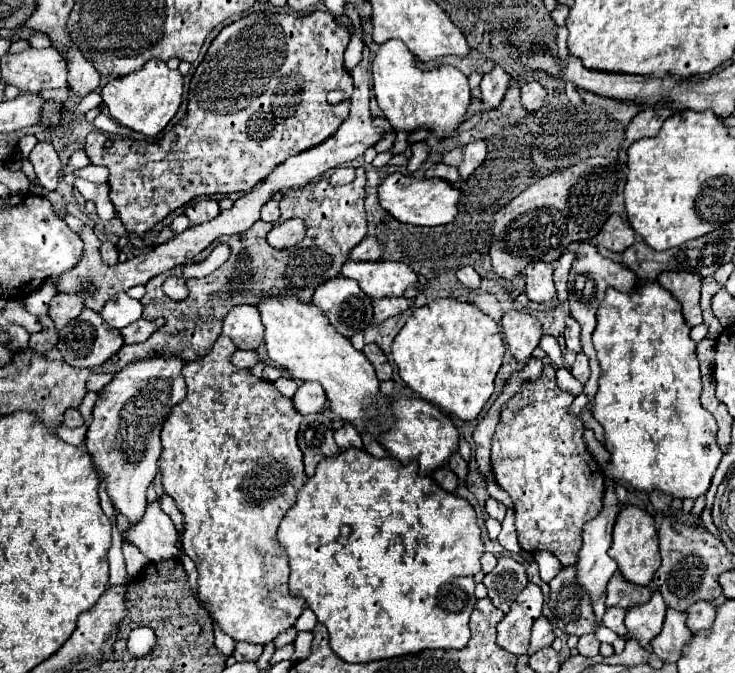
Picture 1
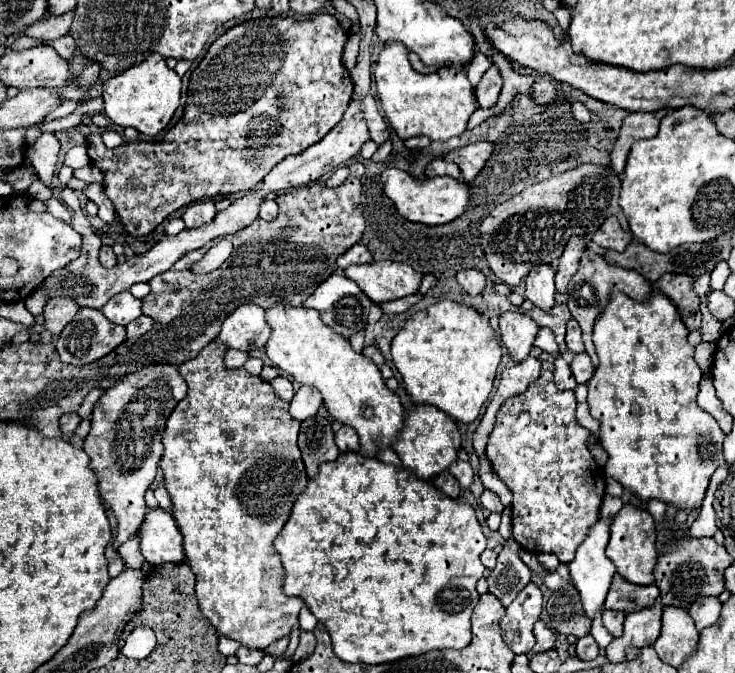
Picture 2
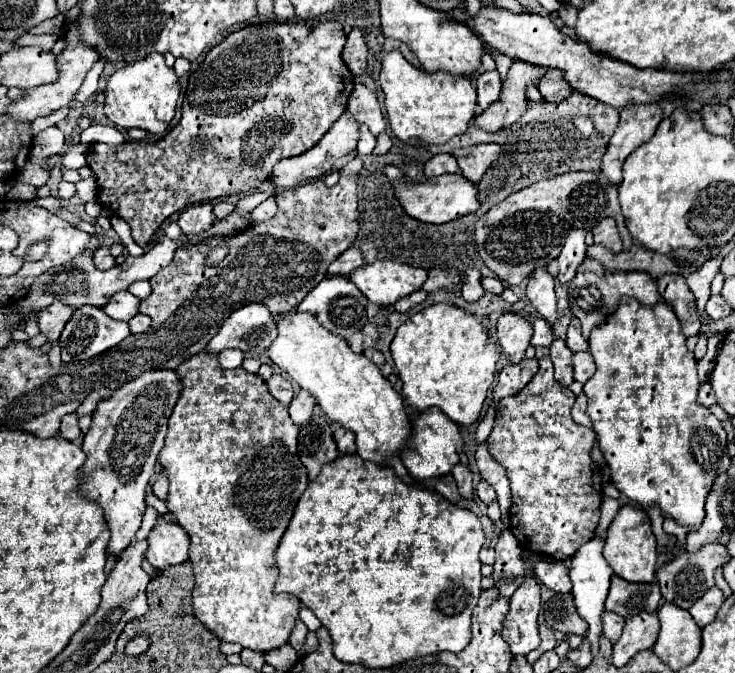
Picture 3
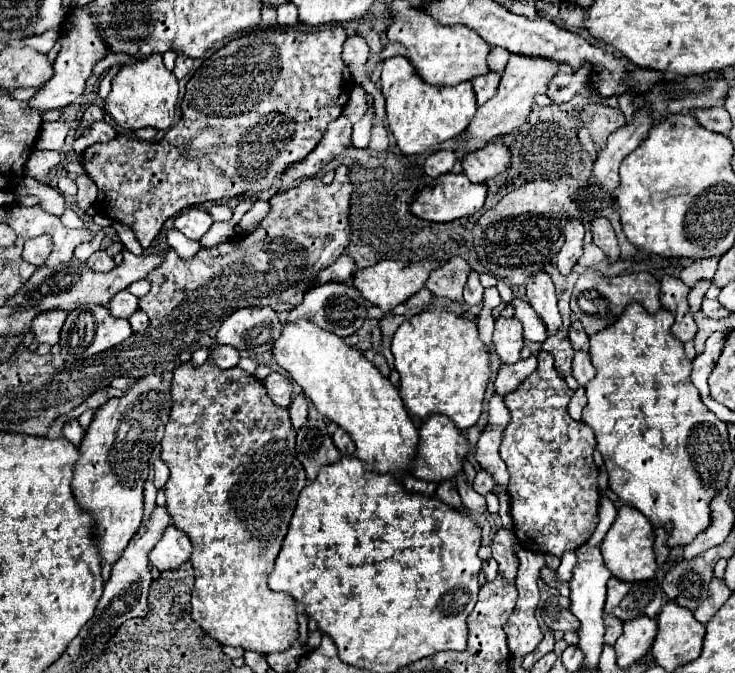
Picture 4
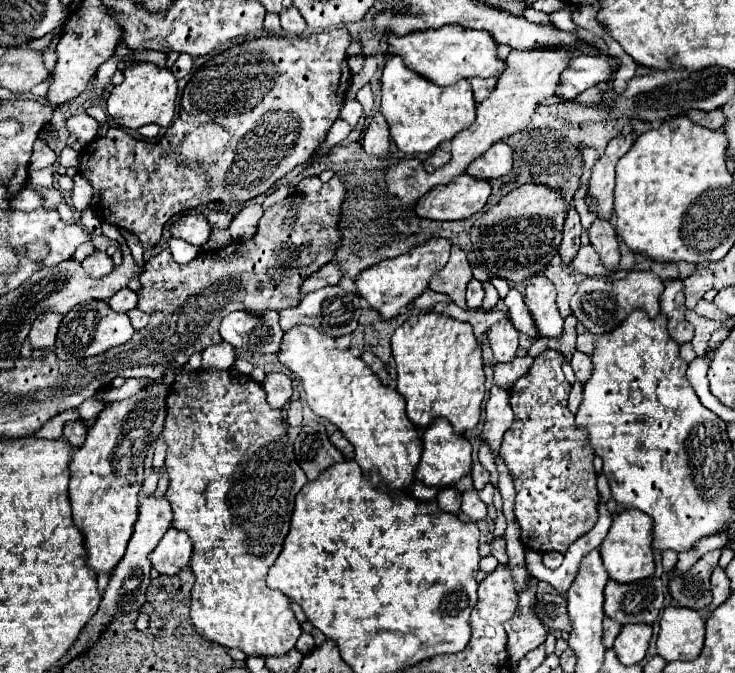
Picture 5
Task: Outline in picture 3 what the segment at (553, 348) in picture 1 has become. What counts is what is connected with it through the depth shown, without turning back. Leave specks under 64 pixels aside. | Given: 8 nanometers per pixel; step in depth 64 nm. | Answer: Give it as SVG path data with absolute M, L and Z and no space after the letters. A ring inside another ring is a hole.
M524 314L524 318L532 324L532 340L530 340L530 344L532 346L550 346L550 342L554 340L552 328L540 316Z

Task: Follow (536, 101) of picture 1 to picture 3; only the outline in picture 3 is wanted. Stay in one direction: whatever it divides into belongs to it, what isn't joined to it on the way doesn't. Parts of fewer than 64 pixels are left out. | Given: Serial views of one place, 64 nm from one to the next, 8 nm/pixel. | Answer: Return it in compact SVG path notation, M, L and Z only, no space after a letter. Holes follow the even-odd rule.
M556 70L546 72L546 76L540 80L538 90L548 102L564 102L572 94L572 86L568 84L568 80L564 80L564 72Z

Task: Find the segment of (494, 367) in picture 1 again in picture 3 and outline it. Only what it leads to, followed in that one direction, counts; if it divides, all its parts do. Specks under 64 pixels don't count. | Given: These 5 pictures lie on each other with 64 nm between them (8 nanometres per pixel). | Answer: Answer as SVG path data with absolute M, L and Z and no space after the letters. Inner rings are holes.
M454 304L428 306L422 312L408 318L398 328L390 350L392 350L392 358L396 362L398 376L404 382L402 396L406 398L406 402L410 404L412 410L424 412L428 408L440 408L458 426L470 426L478 420L482 404L488 394L488 388L492 386L492 380L494 380L496 362L500 358L500 348L496 346L496 340L486 336L482 324L472 314L464 314Z

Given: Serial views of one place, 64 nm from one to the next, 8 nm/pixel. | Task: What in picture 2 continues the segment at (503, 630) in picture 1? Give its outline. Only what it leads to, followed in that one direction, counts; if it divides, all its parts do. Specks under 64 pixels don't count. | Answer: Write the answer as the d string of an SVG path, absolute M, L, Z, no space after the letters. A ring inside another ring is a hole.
M528 582L526 588L512 600L504 618L500 620L502 640L514 654L528 654L534 644L536 636L532 632L536 620L542 612L542 592L534 582Z

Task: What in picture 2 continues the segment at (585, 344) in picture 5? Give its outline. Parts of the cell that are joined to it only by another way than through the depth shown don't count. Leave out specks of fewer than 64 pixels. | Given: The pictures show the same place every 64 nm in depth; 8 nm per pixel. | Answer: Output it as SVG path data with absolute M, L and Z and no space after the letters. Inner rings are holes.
M574 318L568 322L566 344L568 344L568 350L572 350L572 352L584 352L584 342L580 338L580 326L578 326L578 322Z

